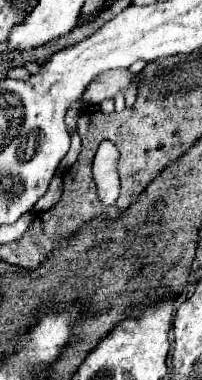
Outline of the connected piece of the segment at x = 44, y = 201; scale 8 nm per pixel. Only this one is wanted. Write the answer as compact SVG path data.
M54 176L56 178L52 179L52 183L49 185L49 188L44 195L44 198L40 198L34 206L36 212L42 212L42 210L48 210L56 204L62 195L63 192L63 181L61 177Z

